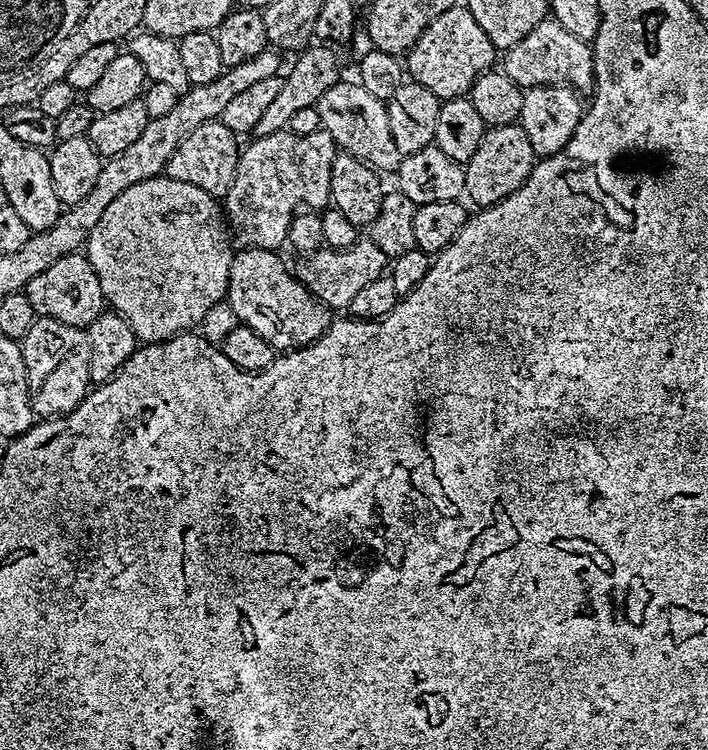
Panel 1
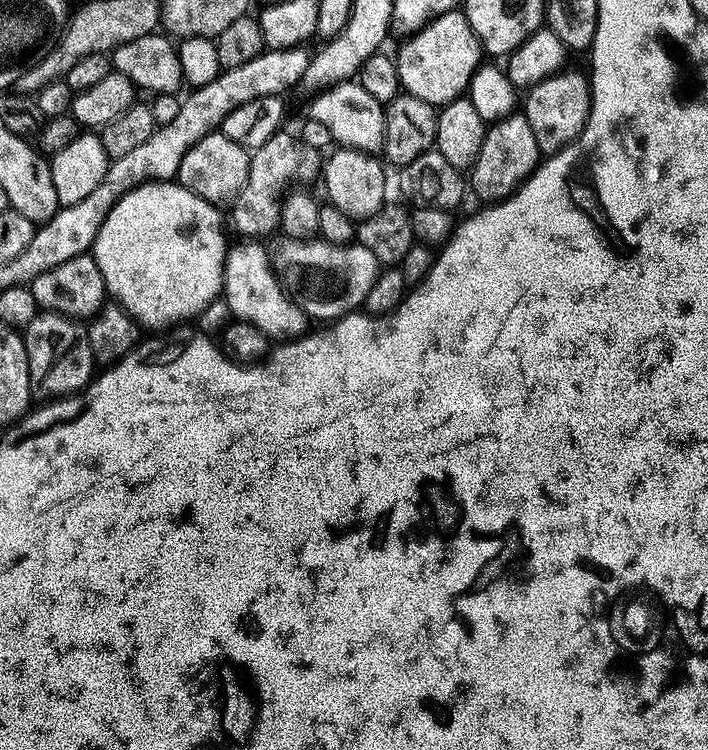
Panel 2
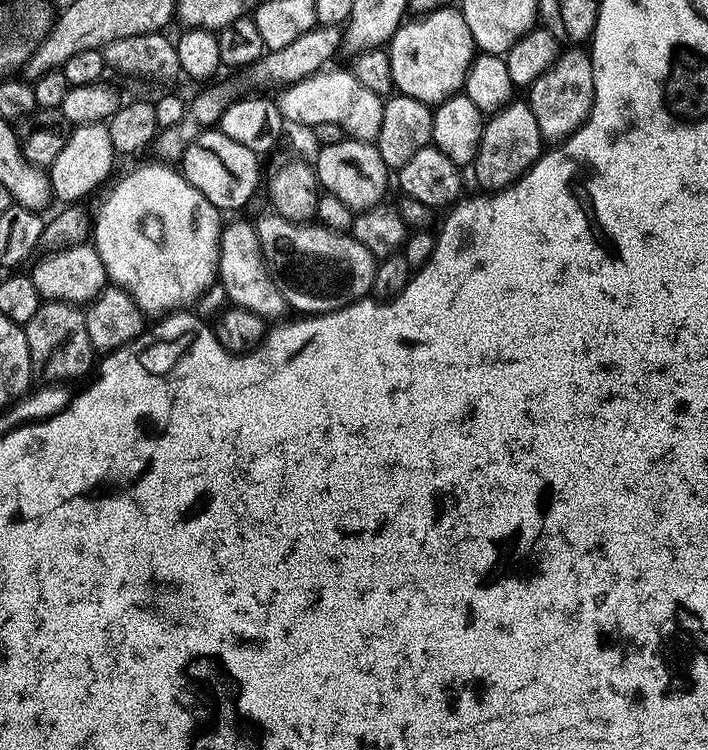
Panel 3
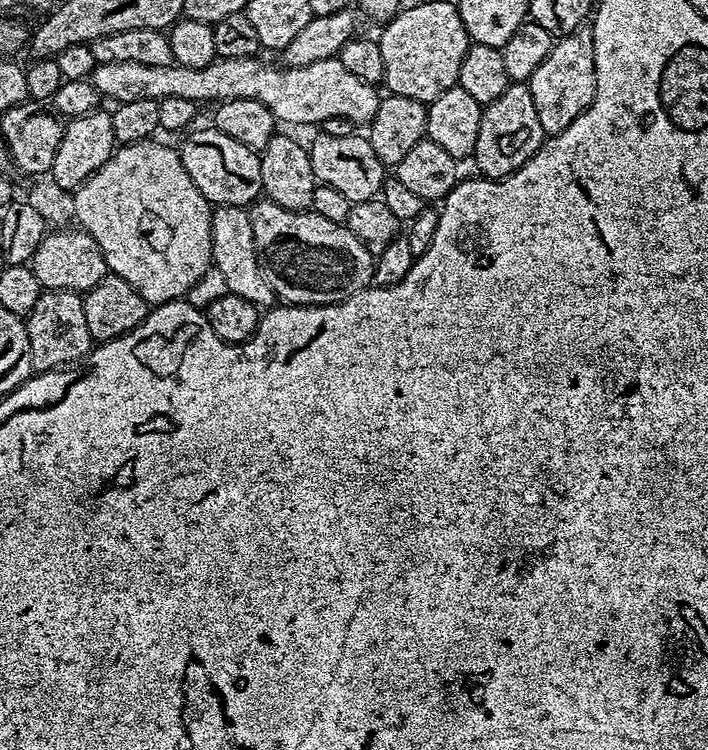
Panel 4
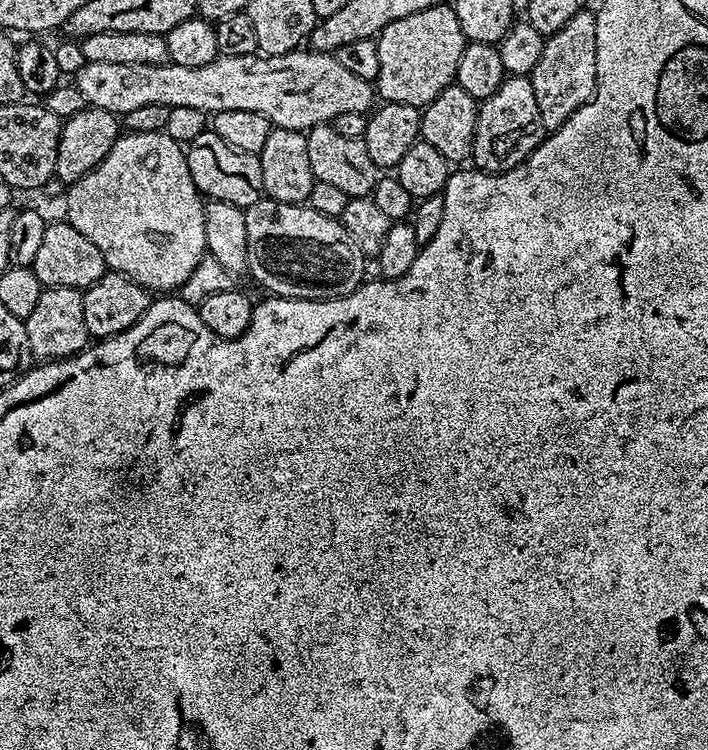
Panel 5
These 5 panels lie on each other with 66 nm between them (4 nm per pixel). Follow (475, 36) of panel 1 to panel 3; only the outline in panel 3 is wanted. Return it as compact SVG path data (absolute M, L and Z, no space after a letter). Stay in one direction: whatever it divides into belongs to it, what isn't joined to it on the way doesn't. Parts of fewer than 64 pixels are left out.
M459 7L436 8L433 12L412 19L416 20L409 19L401 23L386 48L396 83L395 91L423 104L435 106L463 89L478 49L474 38L468 35L466 18Z

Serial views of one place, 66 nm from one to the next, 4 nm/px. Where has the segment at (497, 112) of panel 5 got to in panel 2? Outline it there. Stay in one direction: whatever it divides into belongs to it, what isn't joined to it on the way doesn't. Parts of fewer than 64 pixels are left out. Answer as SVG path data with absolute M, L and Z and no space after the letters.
M513 114L505 120L495 121L485 131L482 150L475 164L470 169L470 188L484 199L484 202L499 202L511 196L541 163L538 142L534 142L534 133L530 130L530 122L526 122L523 114Z

